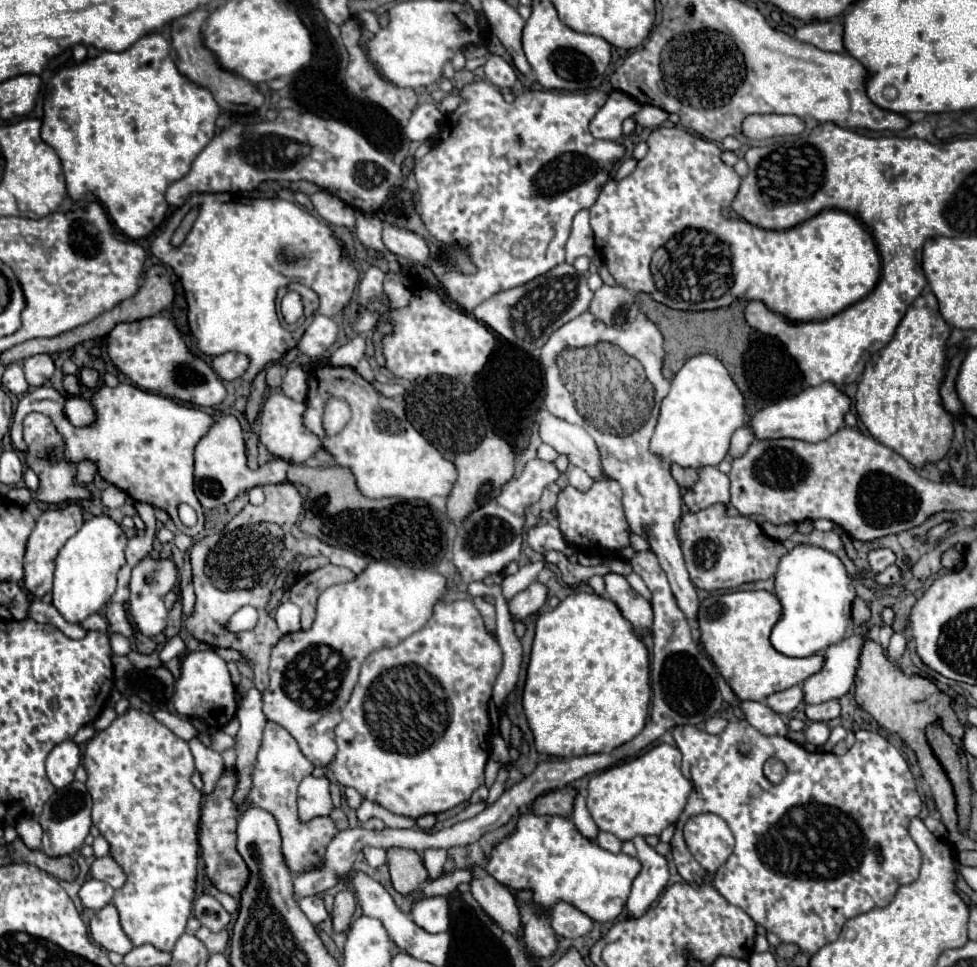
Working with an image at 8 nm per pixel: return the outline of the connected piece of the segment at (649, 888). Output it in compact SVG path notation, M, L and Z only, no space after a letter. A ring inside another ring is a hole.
M643 836L633 838L633 844L639 852L637 858L643 868L639 876L633 880L633 888L627 900L627 912L629 918L641 918L667 886L669 866L661 854L657 854L651 846L645 844Z

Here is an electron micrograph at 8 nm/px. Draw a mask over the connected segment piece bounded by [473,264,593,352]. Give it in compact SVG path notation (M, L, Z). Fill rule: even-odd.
M561 264L549 270L549 274L533 278L533 282L527 282L525 286L493 294L493 298L487 298L485 302L481 302L481 306L473 310L473 316L515 346L523 348L525 352L533 352L539 350L559 326L585 312L591 298L593 292L587 286L585 274L577 272L571 264Z

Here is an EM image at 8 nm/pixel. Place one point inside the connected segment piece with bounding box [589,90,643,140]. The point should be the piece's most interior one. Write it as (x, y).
(606, 125)

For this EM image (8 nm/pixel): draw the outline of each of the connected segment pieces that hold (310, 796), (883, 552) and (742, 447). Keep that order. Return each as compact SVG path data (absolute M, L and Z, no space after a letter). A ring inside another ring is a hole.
M307 776L299 784L299 816L303 822L315 816L329 816L333 810L329 796L329 780L325 776Z
M879 548L877 552L869 552L869 566L873 572L881 572L895 562L895 554L891 548Z
M743 424L731 438L731 450L729 450L729 456L743 456L747 446L755 440L755 434L753 434L753 428L749 424Z

